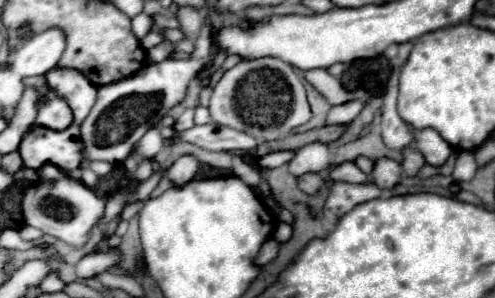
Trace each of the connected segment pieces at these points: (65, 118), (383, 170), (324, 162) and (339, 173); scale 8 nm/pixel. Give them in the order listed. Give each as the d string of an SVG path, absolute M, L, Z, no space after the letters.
M54 96L38 110L38 118L34 124L60 132L60 130L66 130L72 124L72 120L74 120L74 116L72 116L72 110L66 104L66 100Z
M382 158L376 162L376 168L372 172L372 182L380 188L380 190L392 190L402 178L402 166L394 160Z
M312 142L304 148L300 148L296 152L296 158L288 164L290 168L290 174L294 178L302 176L302 174L308 174L308 172L322 172L330 166L330 152L328 152L328 146L326 144L320 144L320 142Z
M344 162L336 168L330 168L328 172L330 172L332 180L342 180L342 182L350 182L350 184L364 184L368 180L368 176L354 162Z

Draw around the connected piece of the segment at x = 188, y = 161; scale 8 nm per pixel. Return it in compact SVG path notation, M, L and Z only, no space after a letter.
M182 156L166 170L166 176L172 182L172 186L180 188L182 184L188 184L196 176L196 172L198 172L198 160L194 156Z

